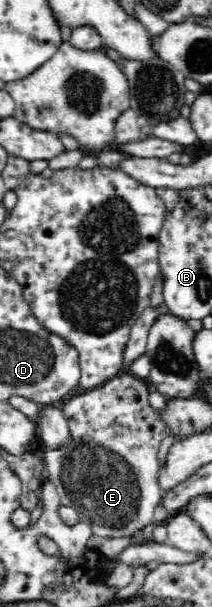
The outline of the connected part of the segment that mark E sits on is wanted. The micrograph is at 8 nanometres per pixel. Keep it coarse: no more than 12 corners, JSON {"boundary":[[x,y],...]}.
{"boundary":[[123,371],[58,404],[45,478],[95,535],[129,538],[172,433]]}

